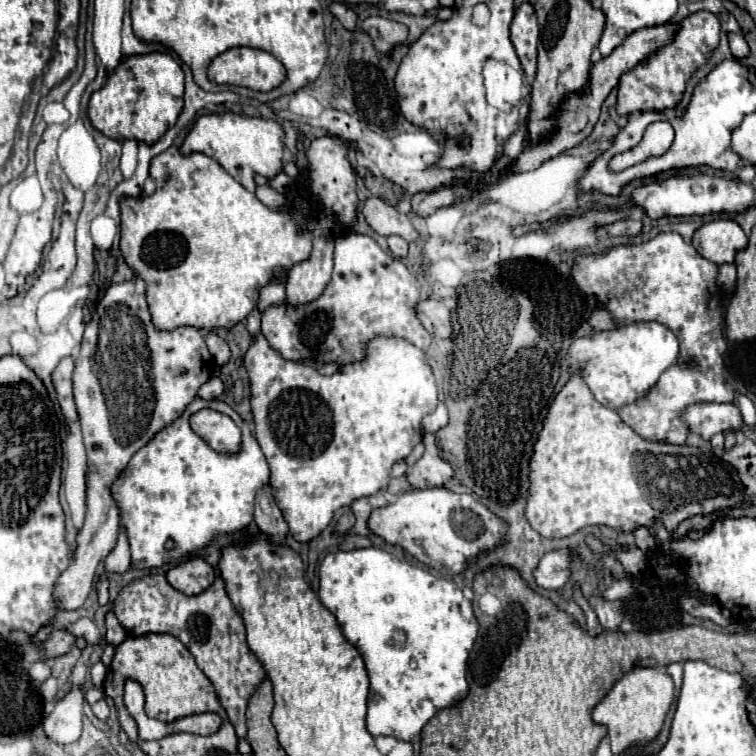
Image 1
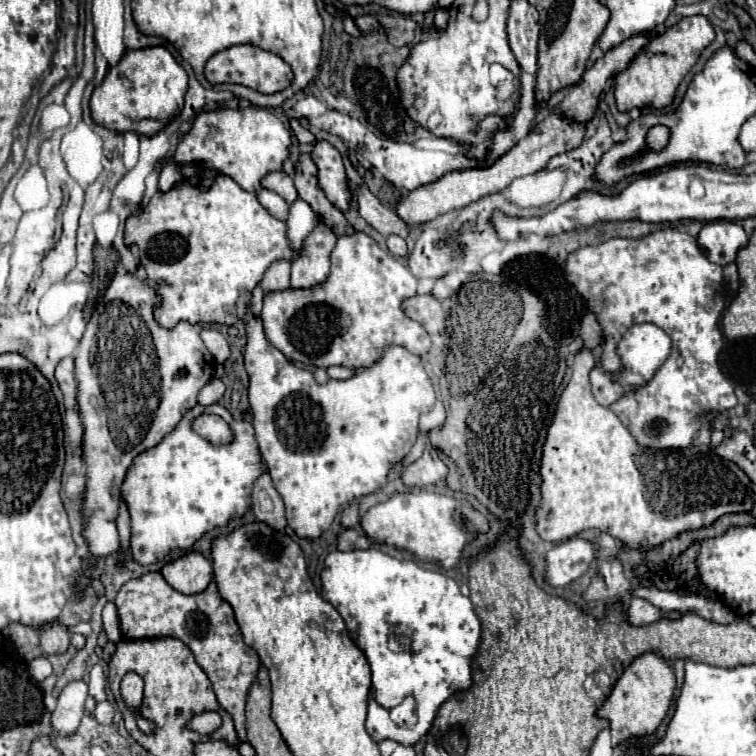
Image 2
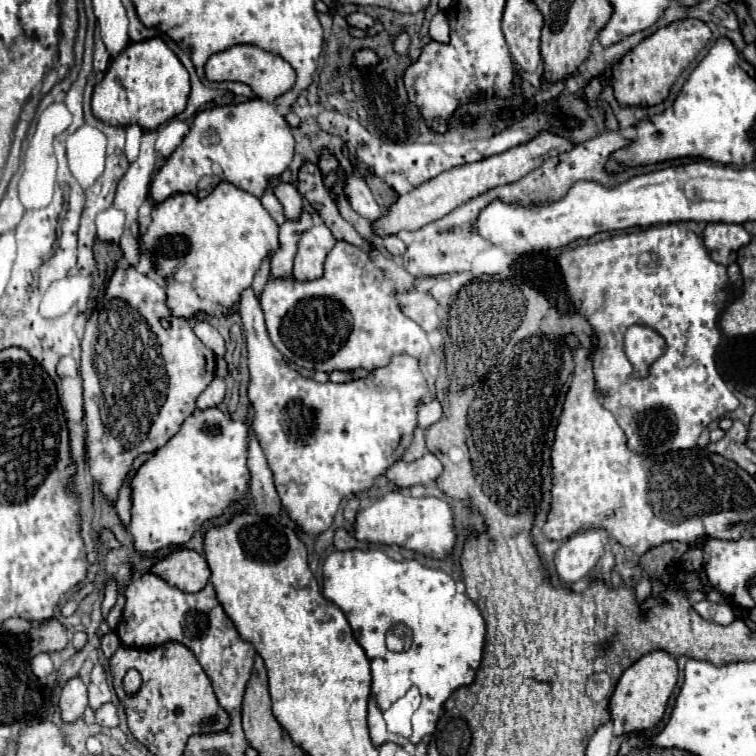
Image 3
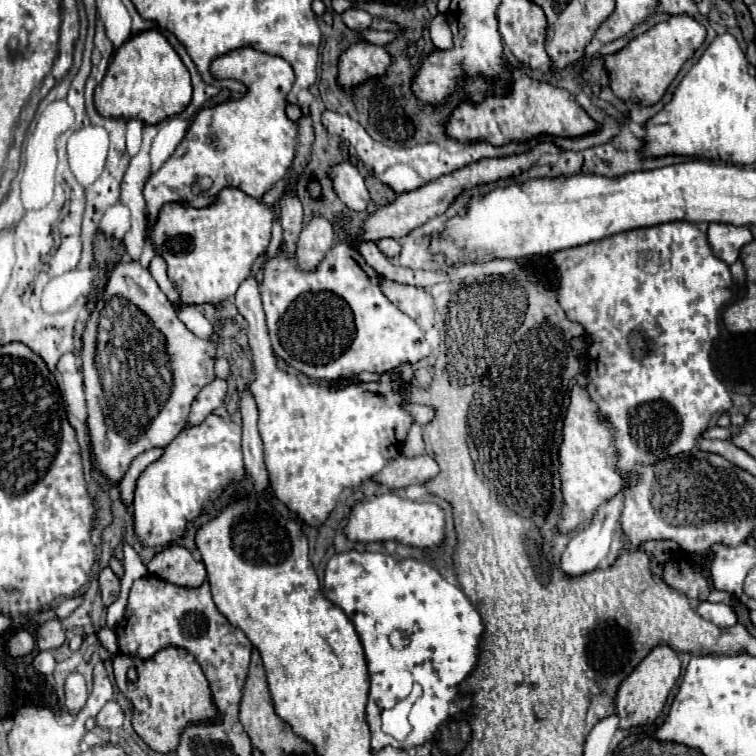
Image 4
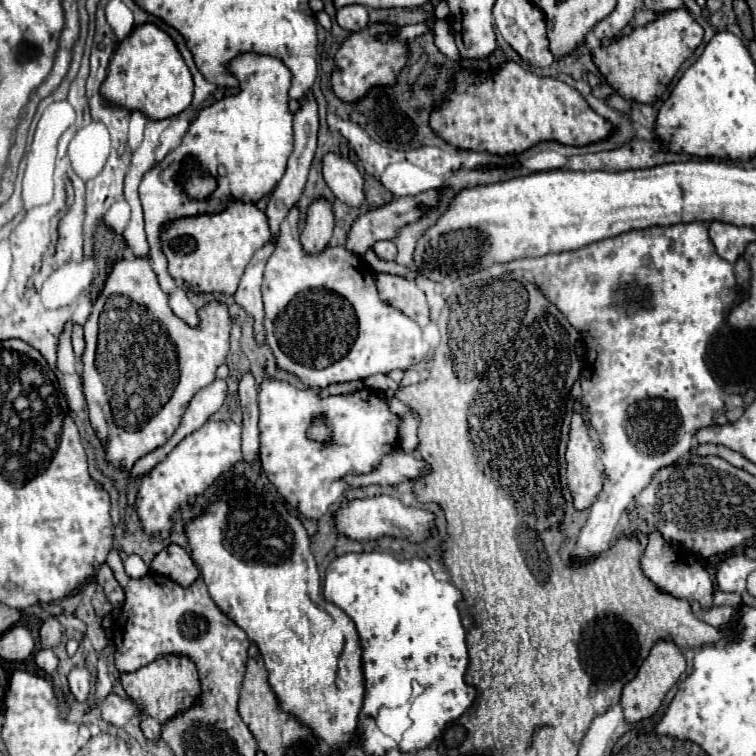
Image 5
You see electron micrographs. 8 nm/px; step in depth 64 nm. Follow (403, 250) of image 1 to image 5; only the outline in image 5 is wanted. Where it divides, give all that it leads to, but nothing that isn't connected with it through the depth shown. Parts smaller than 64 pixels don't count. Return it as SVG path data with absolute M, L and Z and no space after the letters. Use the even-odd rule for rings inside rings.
M382 240L382 242L376 242L372 246L372 250L376 252L378 258L382 260L394 260L396 258L396 244L392 240Z

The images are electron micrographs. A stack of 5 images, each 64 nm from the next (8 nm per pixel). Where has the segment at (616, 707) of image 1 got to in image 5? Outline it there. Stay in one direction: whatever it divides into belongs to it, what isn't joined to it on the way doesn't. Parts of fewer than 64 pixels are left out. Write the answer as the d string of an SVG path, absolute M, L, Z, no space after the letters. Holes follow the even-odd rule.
M660 638L654 648L650 650L650 656L646 658L646 662L640 666L640 672L636 674L634 680L630 680L624 686L622 692L622 706L624 706L624 716L628 722L638 722L644 718L650 718L662 704L664 694L680 680L680 676L686 670L686 658L684 658L684 650L678 648L672 640Z

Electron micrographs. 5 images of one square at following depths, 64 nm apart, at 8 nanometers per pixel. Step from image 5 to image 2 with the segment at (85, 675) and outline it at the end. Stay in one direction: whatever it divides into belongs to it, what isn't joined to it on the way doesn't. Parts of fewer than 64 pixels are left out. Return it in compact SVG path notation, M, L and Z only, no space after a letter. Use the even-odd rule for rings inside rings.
M82 680L70 682L58 696L56 710L52 712L52 728L58 734L72 734L82 716L84 716L84 702L88 698L88 686Z

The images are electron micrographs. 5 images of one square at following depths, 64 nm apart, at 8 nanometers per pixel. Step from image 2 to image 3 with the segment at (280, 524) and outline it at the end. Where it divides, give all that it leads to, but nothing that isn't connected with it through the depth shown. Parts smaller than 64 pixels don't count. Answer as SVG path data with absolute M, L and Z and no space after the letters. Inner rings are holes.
M250 430L248 436L248 470L250 470L250 490L252 498L256 502L256 510L262 516L278 516L280 512L280 500L276 496L276 488L272 482L272 472L266 464L266 456L262 452L262 446Z

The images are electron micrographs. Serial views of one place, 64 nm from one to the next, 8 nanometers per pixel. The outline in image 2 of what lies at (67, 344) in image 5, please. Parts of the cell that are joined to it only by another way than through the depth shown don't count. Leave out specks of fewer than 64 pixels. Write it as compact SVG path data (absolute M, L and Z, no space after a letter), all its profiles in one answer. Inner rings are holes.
M64 358L56 366L56 380L60 384L60 390L68 398L68 400L64 400L66 402L66 408L72 408L74 402L76 402L74 400L74 384L76 384L76 380L74 380L74 360L72 358Z

